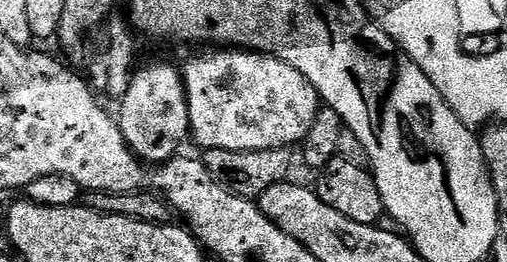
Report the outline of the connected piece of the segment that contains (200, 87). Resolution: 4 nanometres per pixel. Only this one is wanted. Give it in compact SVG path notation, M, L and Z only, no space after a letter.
M209 47L206 53L197 53L186 65L183 65L183 80L185 93L189 96L189 128L192 140L201 144L202 150L226 149L227 151L263 151L264 149L283 149L296 146L304 142L307 134L317 118L318 109L322 108L323 98L317 92L317 88L309 82L293 65L289 65L280 58L274 57L262 51L254 51L246 47Z

